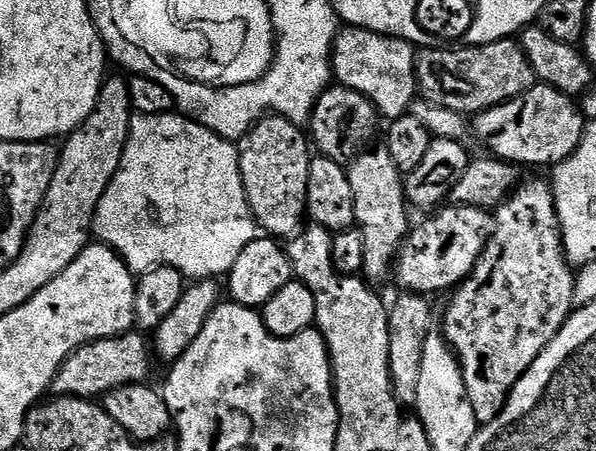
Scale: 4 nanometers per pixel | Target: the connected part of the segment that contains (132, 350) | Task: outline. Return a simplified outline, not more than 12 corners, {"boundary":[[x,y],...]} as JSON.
{"boundary":[[145,333],[101,338],[69,354],[53,393],[101,399],[147,381]]}

